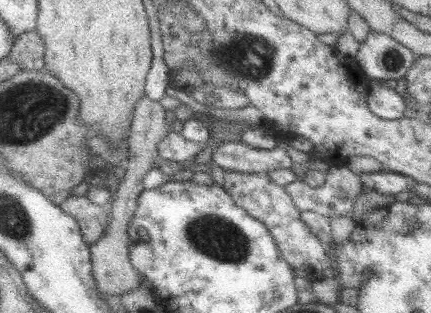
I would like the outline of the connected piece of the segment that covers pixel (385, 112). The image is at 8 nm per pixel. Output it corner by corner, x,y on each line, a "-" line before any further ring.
372,79
369,83
367,108
383,120
395,120
404,117
406,103
404,98
394,91
393,83

